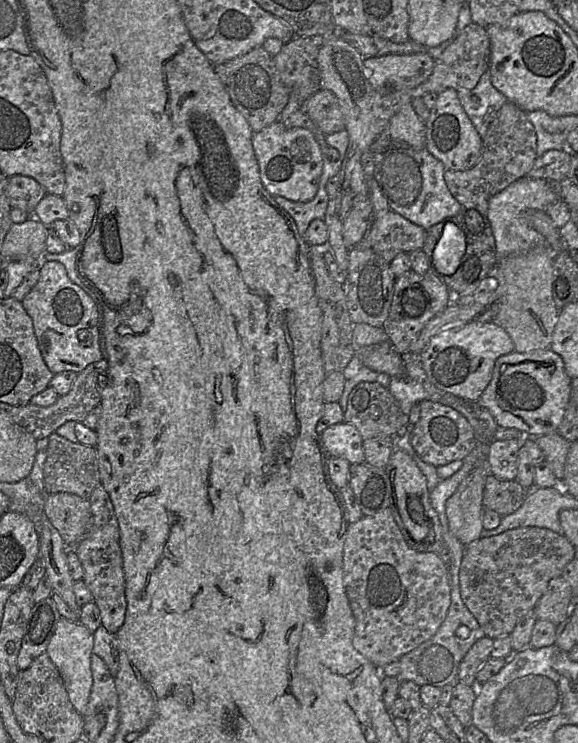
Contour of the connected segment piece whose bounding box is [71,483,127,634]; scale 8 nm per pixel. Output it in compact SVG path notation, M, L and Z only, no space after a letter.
M101 483L92 492L89 502L91 507L89 532L71 549L74 549L82 563L83 580L93 596L93 602L100 610L101 625L108 632L116 634L124 623L127 610L119 524L110 496Z

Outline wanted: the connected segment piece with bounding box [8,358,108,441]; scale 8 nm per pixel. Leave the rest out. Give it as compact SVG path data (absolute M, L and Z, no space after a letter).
M104 358L88 365L83 371L78 373L70 391L65 395L59 396L57 401L50 406L41 407L27 403L22 406L12 406L8 412L14 422L30 433L36 441L49 438L66 422L83 422L87 415L100 404L100 392L102 389L98 385L98 375L107 373L107 367L108 361Z

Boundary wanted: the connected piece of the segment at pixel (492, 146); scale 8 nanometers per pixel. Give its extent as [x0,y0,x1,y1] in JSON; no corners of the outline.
[444,101,537,216]

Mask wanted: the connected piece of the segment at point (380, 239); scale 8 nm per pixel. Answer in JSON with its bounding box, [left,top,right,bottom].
[365,210,426,263]

